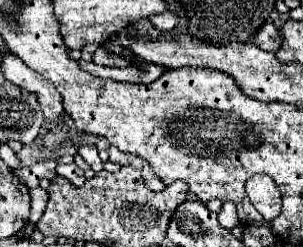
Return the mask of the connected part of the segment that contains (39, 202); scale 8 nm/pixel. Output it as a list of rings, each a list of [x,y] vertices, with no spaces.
[[[36,187],[30,191],[30,197],[32,197],[32,215],[30,215],[30,223],[36,225],[38,219],[42,217],[44,209],[46,209],[46,201],[48,201],[48,193],[42,189],[42,187]]]

